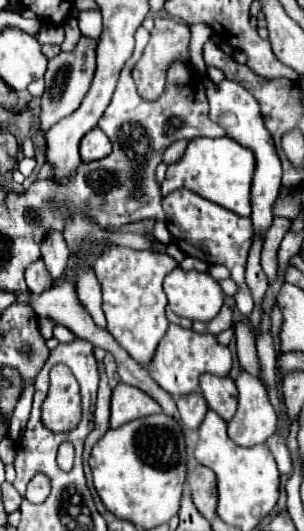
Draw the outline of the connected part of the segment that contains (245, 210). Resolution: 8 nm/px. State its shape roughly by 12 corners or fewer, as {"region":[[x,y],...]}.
{"region":[[197,137],[167,169],[179,187],[251,215],[255,157],[235,139]]}

